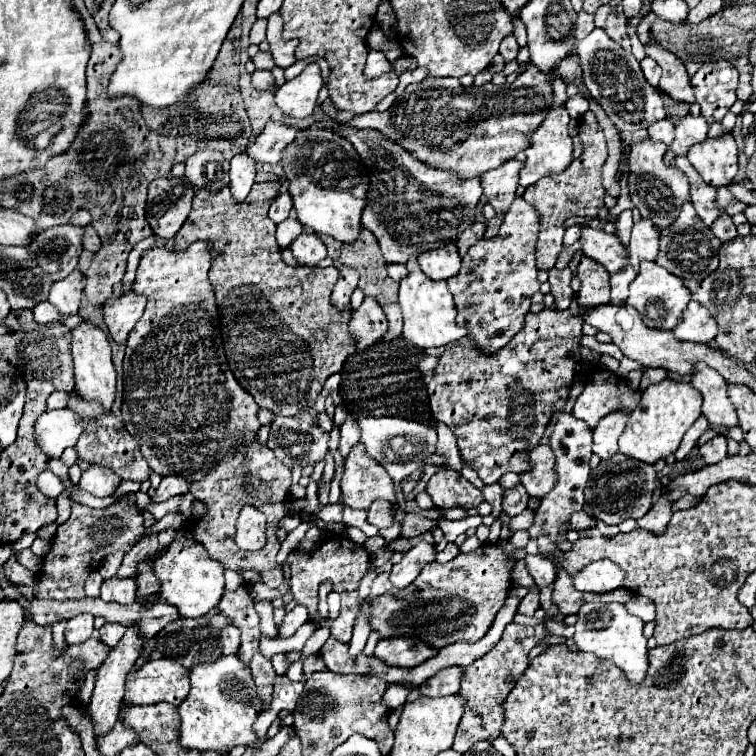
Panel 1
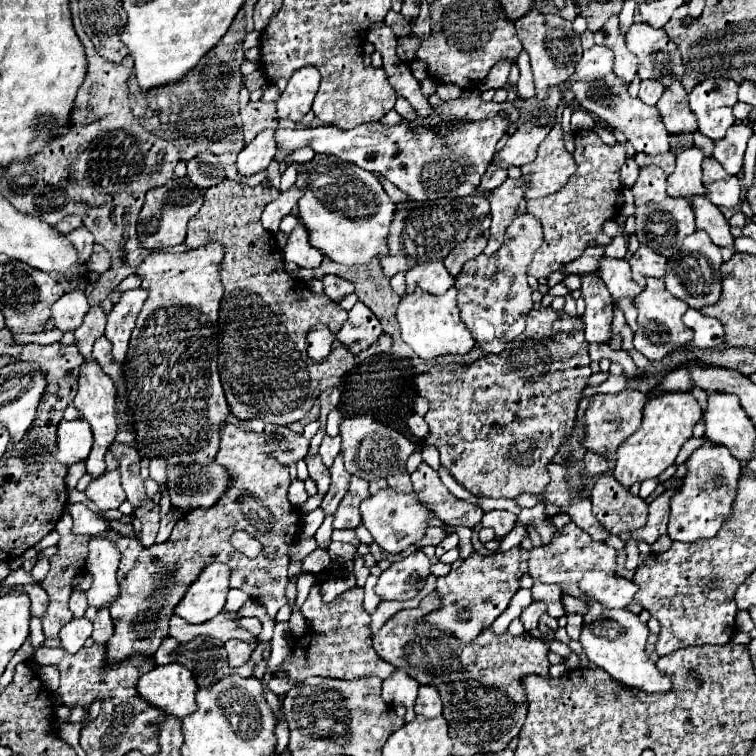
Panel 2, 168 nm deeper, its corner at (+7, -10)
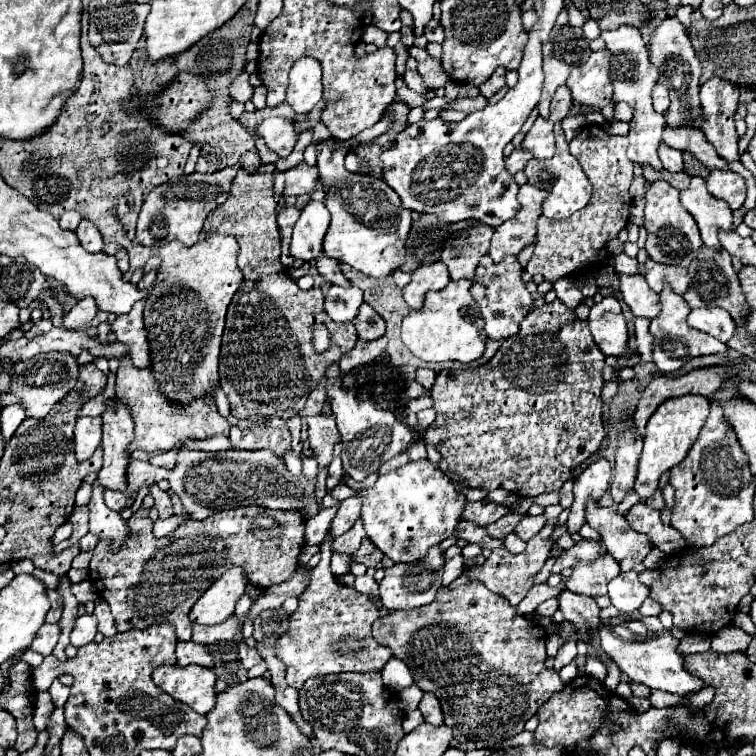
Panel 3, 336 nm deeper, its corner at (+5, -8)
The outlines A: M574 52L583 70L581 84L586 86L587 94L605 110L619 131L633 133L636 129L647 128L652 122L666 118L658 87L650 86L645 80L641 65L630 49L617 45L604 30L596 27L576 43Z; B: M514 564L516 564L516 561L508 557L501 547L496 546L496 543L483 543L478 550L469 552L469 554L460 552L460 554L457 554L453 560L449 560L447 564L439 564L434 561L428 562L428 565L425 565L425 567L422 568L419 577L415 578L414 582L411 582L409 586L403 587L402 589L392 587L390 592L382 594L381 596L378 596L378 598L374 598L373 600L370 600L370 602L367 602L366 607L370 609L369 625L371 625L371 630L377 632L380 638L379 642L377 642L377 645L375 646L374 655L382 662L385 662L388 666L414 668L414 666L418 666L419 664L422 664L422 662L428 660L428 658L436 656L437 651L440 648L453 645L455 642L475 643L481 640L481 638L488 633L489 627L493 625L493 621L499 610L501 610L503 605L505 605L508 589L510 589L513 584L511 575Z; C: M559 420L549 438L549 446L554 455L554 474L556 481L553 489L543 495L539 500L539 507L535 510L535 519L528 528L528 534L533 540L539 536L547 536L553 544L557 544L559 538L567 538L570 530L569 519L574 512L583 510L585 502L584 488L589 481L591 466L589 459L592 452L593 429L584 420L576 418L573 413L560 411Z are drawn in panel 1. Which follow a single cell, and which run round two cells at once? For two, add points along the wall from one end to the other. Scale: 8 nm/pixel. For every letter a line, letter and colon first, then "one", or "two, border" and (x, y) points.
A: one
B: two, border (380, 640), (390, 637), (410, 637), (424, 642), (436, 651)
C: one

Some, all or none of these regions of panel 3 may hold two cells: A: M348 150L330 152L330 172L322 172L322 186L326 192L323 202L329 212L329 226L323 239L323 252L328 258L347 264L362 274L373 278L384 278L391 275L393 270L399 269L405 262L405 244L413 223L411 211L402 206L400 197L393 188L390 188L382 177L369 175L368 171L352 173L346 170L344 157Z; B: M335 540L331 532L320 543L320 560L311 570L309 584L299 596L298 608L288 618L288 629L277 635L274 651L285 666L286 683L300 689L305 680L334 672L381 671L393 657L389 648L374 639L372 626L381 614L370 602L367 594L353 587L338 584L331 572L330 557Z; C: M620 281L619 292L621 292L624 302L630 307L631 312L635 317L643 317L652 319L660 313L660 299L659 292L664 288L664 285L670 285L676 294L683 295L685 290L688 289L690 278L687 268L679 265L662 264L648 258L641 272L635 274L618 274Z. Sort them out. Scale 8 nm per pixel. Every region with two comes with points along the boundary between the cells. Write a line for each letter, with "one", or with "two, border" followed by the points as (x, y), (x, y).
A: one
B: one
C: two, border (641, 270), (645, 281), (658, 293)

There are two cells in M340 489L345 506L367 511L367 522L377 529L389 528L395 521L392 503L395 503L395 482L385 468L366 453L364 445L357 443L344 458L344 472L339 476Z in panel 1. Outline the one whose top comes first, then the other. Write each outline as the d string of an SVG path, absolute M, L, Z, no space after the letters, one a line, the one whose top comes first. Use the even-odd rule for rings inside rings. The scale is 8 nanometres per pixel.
M357 443L344 458L344 472L339 476L345 506L368 510L375 500L395 503L395 482L385 468Z
M375 500L366 511L367 522L373 524L377 529L389 528L395 521L392 515L392 502Z

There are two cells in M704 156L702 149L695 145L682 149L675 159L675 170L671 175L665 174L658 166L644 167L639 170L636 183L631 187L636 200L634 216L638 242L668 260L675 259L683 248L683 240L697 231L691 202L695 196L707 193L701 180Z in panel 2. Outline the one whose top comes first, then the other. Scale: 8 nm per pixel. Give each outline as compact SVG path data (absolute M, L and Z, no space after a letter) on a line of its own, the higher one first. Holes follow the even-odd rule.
M695 145L679 151L675 159L675 170L667 175L668 196L686 198L688 202L692 202L695 196L706 195L707 191L701 180L704 156L702 149Z
M658 166L639 170L636 183L631 187L635 198L636 234L640 245L661 254L663 258L675 259L683 248L683 240L696 229L694 211L686 198L671 198L667 193L667 174Z

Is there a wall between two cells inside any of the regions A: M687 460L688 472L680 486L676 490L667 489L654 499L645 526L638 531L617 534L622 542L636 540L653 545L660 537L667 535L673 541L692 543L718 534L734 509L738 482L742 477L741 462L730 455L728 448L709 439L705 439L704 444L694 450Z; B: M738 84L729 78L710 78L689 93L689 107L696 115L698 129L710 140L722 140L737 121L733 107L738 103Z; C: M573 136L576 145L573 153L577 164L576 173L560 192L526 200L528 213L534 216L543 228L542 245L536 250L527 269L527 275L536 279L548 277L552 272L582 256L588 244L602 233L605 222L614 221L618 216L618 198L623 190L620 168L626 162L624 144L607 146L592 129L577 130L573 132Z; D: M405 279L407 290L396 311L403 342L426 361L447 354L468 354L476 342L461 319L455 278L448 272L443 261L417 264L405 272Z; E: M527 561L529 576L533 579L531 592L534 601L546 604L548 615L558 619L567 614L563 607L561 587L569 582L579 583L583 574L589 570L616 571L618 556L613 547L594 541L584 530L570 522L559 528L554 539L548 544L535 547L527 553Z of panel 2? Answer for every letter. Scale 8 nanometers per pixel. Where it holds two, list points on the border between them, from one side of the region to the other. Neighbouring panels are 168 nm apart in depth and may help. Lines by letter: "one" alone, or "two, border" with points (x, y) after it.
A: two, border (675, 490), (669, 500), (667, 534)
B: one
C: one
D: two, border (454, 286), (452, 285), (441, 294), (428, 293), (417, 287), (405, 295)
E: two, border (533, 581), (555, 583), (560, 587)

